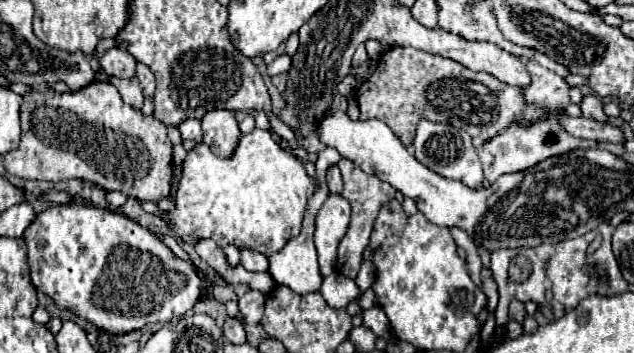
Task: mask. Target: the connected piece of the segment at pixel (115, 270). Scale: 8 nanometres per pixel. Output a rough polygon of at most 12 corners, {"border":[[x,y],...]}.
{"border":[[72,200],[22,238],[32,286],[108,334],[202,280],[148,228]]}

